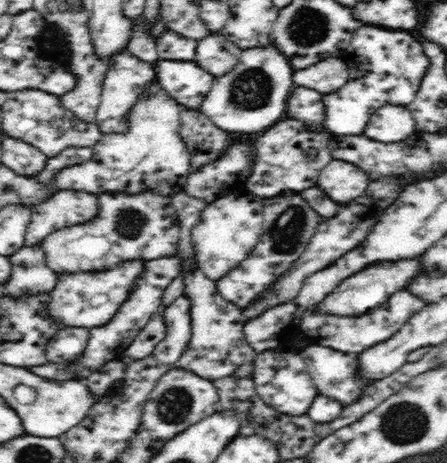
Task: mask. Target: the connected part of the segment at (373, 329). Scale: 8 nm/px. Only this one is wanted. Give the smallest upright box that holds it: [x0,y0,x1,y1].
[301,290,425,353]

